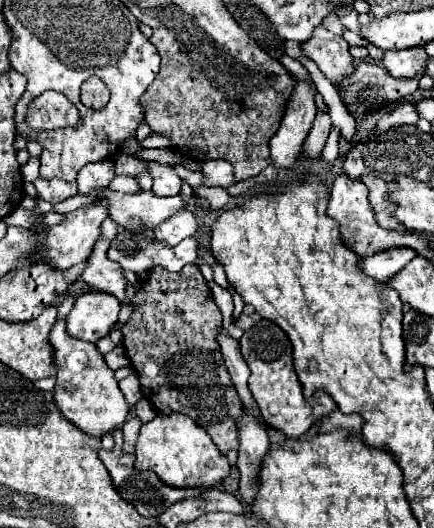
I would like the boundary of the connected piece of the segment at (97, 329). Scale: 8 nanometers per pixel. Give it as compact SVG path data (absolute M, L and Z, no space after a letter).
M90 291L76 299L72 313L66 317L66 333L96 343L100 337L108 335L110 327L118 321L120 301L110 293Z

